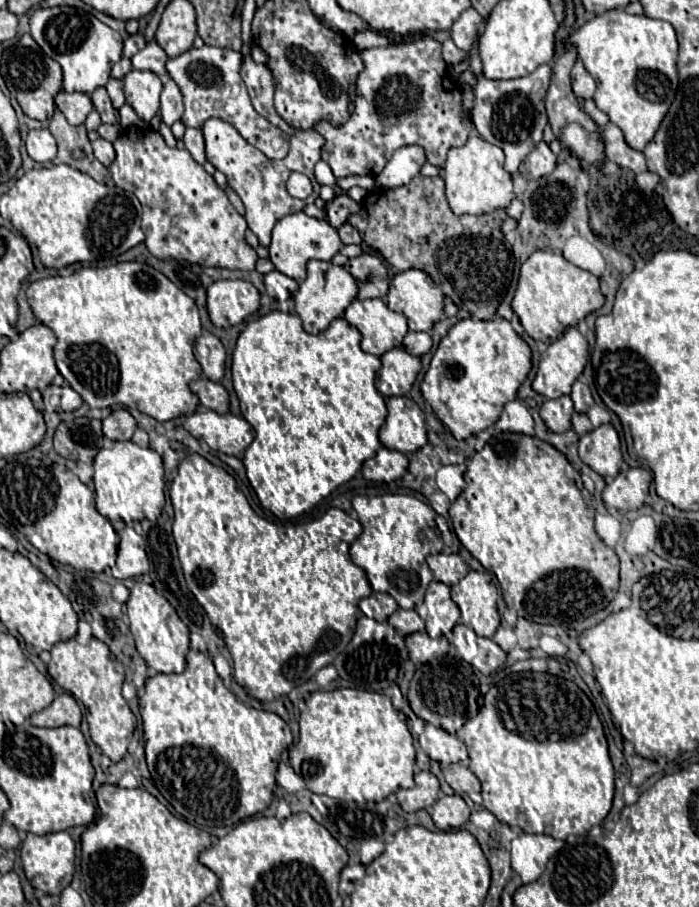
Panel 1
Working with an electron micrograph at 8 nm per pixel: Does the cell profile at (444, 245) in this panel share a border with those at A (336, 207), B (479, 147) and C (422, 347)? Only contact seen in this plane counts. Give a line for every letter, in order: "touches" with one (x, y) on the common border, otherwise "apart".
A: touches (354, 213)
B: touches (463, 214)
C: apart

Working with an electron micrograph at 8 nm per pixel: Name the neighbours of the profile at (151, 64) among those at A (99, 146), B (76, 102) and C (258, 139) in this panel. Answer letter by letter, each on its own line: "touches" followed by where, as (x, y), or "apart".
A: apart
B: apart
C: touches (165, 66)

